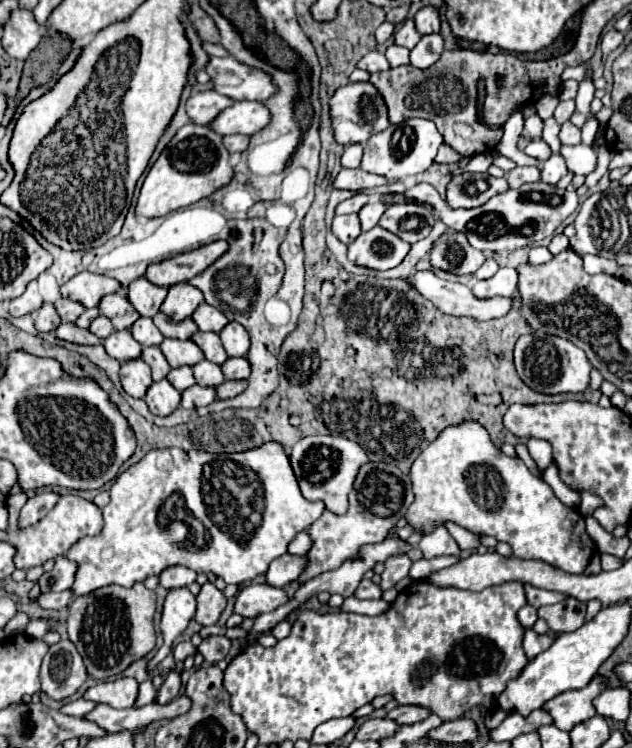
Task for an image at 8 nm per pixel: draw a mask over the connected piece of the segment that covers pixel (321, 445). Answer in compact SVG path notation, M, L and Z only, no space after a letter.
M306 436L296 442L290 452L290 464L306 500L322 500L334 514L342 514L348 508L348 494L354 484L358 468L368 460L366 452L352 440L340 436Z

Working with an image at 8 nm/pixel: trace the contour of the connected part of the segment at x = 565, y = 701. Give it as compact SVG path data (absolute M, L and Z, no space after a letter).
M594 676L594 680L586 688L564 692L564 694L556 696L554 700L548 700L542 708L552 716L554 724L560 730L570 732L576 724L582 724L596 714L592 700L604 688L602 682L604 680L600 676Z

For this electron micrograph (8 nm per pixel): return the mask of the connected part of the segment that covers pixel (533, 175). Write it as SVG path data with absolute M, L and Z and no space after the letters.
M516 166L506 174L506 180L510 188L520 188L526 182L538 182L540 180L540 168L536 166Z

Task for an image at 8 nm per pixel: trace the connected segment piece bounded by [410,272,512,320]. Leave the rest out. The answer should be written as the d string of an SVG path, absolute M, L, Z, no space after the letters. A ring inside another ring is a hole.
M418 272L414 280L410 282L416 286L416 290L432 300L432 304L448 314L448 316L466 316L466 318L476 318L476 320L492 320L508 314L512 300L510 298L488 298L488 300L478 300L472 296L470 288L458 282L448 282L438 278L434 272Z

